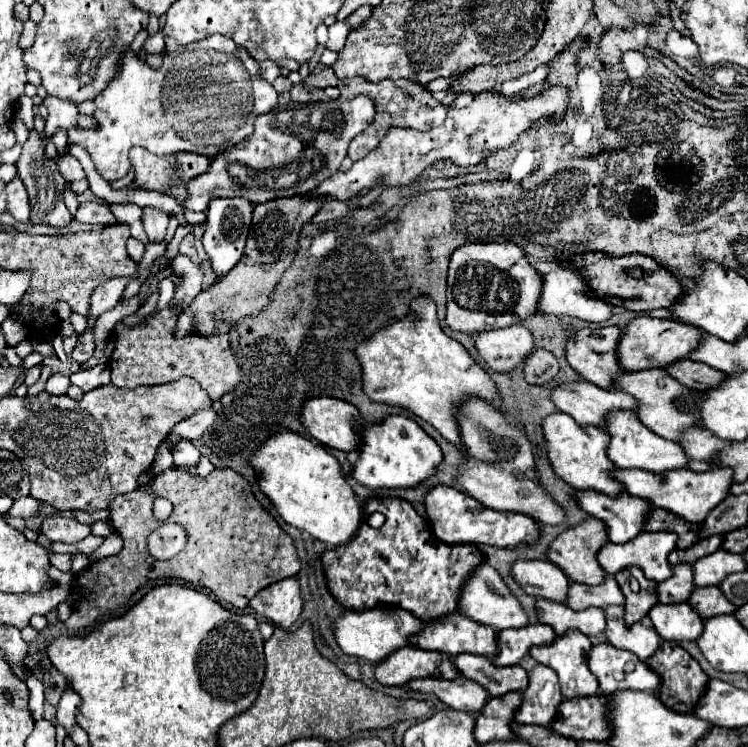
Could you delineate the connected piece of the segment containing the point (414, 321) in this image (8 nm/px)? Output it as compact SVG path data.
M417 295L403 319L379 329L355 349L355 355L361 363L363 391L373 401L401 405L403 409L415 413L417 417L431 423L447 441L457 445L461 453L465 449L459 441L459 429L455 423L457 405L465 397L477 395L503 409L495 383L459 341L443 333L437 321L435 301L427 295Z

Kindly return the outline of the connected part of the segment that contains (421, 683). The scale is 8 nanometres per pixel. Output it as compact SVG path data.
M459 675L453 681L435 679L435 677L413 679L413 681L405 683L405 687L411 691L419 691L419 693L433 693L447 707L469 711L469 713L477 713L481 707L485 707L485 701L489 699L487 691L481 685L477 685L475 681L471 681L463 675Z

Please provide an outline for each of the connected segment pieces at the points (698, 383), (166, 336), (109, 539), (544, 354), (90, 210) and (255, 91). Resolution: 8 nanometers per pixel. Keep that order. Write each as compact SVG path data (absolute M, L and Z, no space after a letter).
M691 359L675 361L675 363L667 365L665 369L681 385L685 385L689 389L697 389L697 391L705 391L709 387L717 387L721 383L721 379L723 379L721 371L715 371L713 367L709 367L705 363L691 361Z
M165 309L159 311L153 319L149 319L145 325L137 325L133 329L123 327L123 323L117 323L113 329L113 337L117 341L113 359L109 361L109 367L113 371L111 383L117 387L139 387L139 385L161 385L177 381L179 377L187 375L199 381L199 385L209 393L213 401L221 399L227 391L233 389L233 385L239 383L241 371L233 357L229 337L217 335L217 337L199 337L199 335L187 335L183 339L177 339L173 335L173 329L177 325L181 309Z
M111 533L105 537L105 541L89 555L89 561L101 561L105 557L111 557L111 555L117 555L123 547L123 539L119 537L119 533Z
M535 347L527 357L525 357L525 379L527 383L533 385L545 385L553 379L553 375L557 375L559 371L559 363L555 359L553 353L549 353L547 349L539 349Z
M83 203L77 209L75 219L81 223L97 223L103 227L117 225L117 219L113 217L113 213L109 211L109 205L105 205L105 203Z
M207 37L205 41L195 43L195 47L181 51L181 55L165 55L163 67L157 71L143 63L141 57L137 57L133 51L125 51L119 63L119 75L113 79L113 85L109 85L109 89L105 89L95 99L95 105L95 117L97 121L101 121L101 129L93 131L73 127L69 129L69 141L83 145L89 151L101 177L113 183L127 175L129 149L135 145L145 147L155 155L195 151L207 157L215 157L217 153L221 153L221 149L229 149L229 145L235 145L237 141L251 137L255 117L269 113L277 105L277 91L271 83L263 81L259 73L253 79L241 59L235 59L231 53L221 53L221 49L217 49L215 53L215 41L213 37Z

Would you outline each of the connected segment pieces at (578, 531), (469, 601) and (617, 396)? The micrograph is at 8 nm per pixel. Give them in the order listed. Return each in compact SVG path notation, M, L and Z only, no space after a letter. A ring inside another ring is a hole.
M587 517L585 521L581 521L575 527L565 529L561 535L557 535L553 539L553 543L547 549L547 559L551 563L555 563L571 581L583 583L583 585L599 585L601 579L605 577L605 571L601 569L601 565L597 563L597 551L599 547L607 543L605 537L605 525L603 521L597 521L595 517Z
M481 563L467 577L467 581L461 587L457 607L459 607L461 613L465 613L467 617L471 617L473 621L477 621L481 625L489 625L495 631L509 629L509 627L519 627L519 625L527 625L527 615L521 609L519 601L511 595L511 591L507 589L507 585L501 581L499 573L491 565L487 565L487 563Z
M589 381L561 383L551 391L557 411L571 415L581 425L603 427L605 413L613 409L635 411L637 401L619 389L601 389Z

